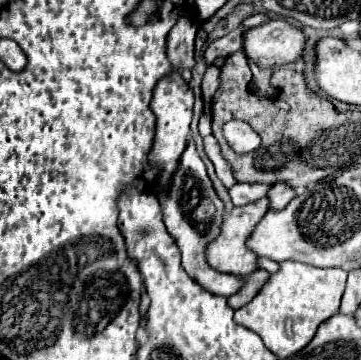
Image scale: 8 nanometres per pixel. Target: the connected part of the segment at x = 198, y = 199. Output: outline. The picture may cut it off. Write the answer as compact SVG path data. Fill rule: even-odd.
M189 142L187 150L181 156L179 172L175 176L175 182L165 190L165 194L159 194L159 202L163 208L163 222L167 226L167 232L175 240L179 252L181 252L181 266L189 274L195 284L199 284L203 290L215 294L215 296L231 296L231 292L237 292L241 288L239 276L223 274L213 268L209 268L205 260L205 246L219 234L219 226L223 220L223 202L217 198L211 180L205 172L205 164L195 152L195 144Z

